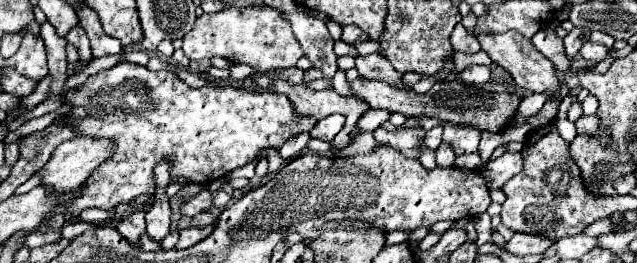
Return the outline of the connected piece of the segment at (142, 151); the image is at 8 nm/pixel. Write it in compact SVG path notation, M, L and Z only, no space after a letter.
M118 63L112 69L90 75L86 83L78 85L74 93L66 97L66 103L72 105L72 111L58 117L54 121L56 125L66 125L76 135L86 135L92 139L106 137L114 145L114 155L90 173L90 179L82 185L80 195L72 195L66 203L62 203L72 217L78 217L86 207L110 211L114 205L132 201L138 195L154 195L154 167L160 161L170 159L170 183L178 183L180 179L190 183L212 183L226 177L232 169L254 161L262 147L280 149L292 135L310 131L316 123L310 117L296 117L286 95L212 85L192 89L170 71L150 71L148 67L136 63Z

